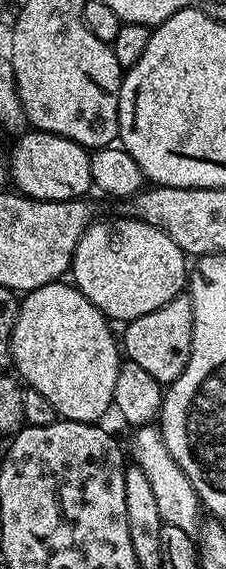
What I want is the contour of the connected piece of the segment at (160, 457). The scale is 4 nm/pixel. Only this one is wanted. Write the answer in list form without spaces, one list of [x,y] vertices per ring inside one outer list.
[[[155,425],[136,427],[132,435],[135,436],[131,439],[131,451],[129,447],[130,462],[140,467],[145,473],[145,478],[149,480],[163,522],[177,525],[177,529],[185,529],[185,533],[194,536],[201,522],[201,504],[193,489],[193,481],[189,481],[181,465],[173,461],[173,453],[169,453],[165,445],[162,430]]]

